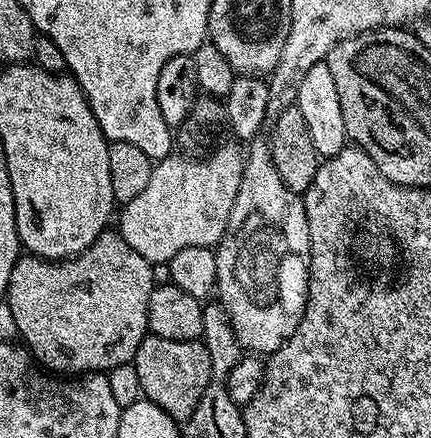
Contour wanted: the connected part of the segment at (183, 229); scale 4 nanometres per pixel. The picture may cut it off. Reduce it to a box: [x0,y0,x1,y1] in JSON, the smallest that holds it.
[118,142,244,265]

